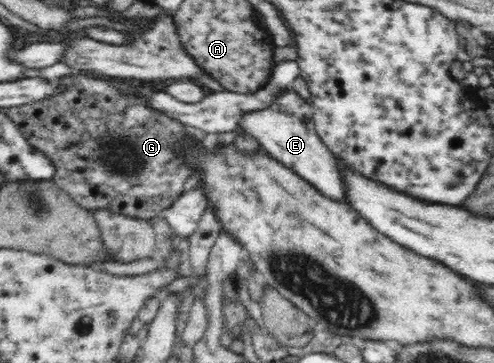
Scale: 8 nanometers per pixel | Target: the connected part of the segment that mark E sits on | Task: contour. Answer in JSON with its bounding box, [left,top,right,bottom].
[239,87,348,203]

